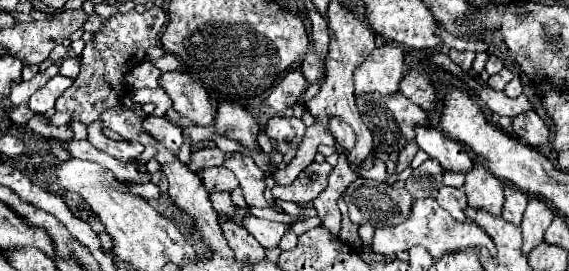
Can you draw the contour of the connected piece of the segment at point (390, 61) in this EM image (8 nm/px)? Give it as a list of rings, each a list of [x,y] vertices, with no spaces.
[[[379,46],[355,72],[355,96],[399,92],[403,80],[403,50],[397,46]]]

